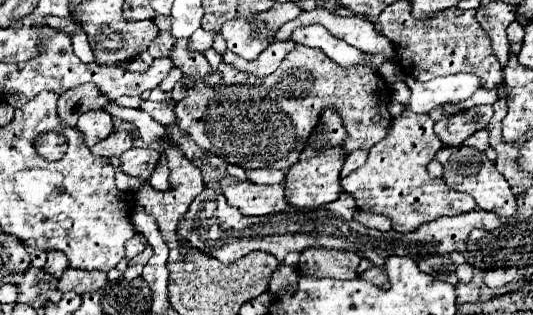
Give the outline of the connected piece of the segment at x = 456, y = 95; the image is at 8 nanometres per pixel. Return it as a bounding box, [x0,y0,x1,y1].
[406,72,480,114]

